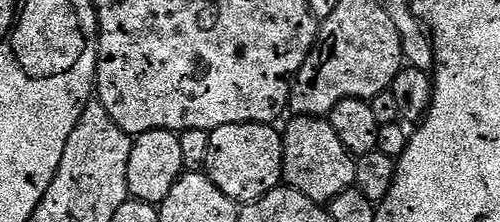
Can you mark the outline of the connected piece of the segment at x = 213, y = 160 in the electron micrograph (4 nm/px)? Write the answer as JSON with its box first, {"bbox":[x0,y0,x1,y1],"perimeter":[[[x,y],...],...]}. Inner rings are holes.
{"bbox":[205,123,283,203],"perimeter":[[[232,123],[209,130],[208,159],[205,174],[228,195],[239,203],[259,201],[283,184],[282,135],[273,124]]]}

